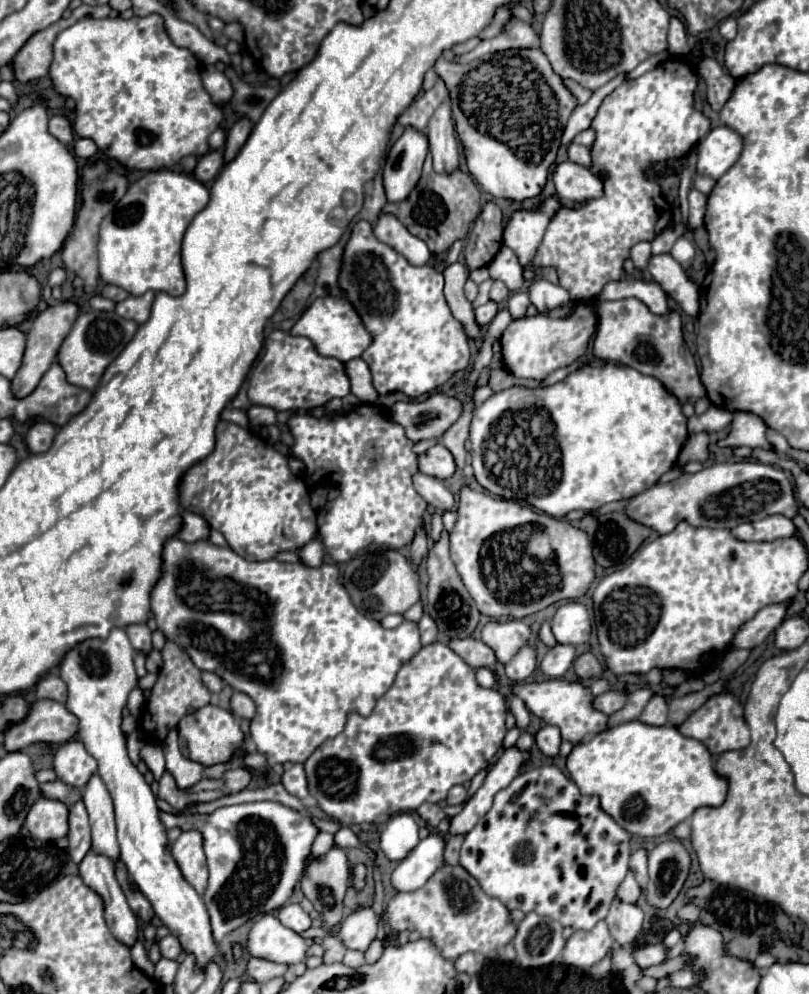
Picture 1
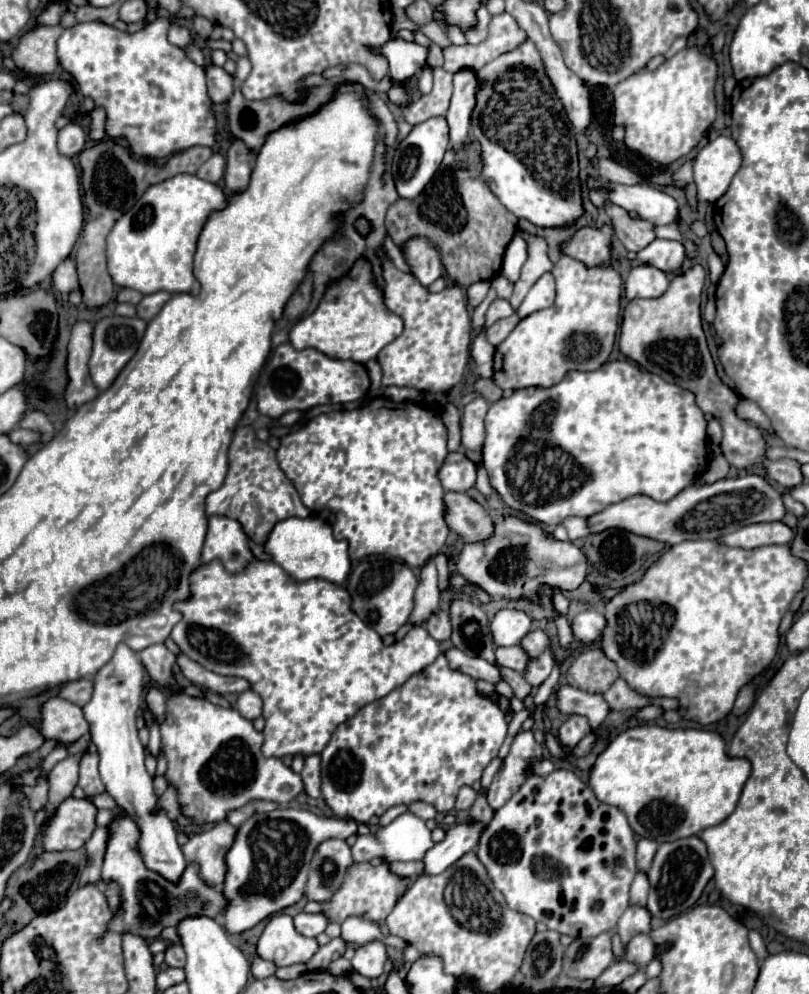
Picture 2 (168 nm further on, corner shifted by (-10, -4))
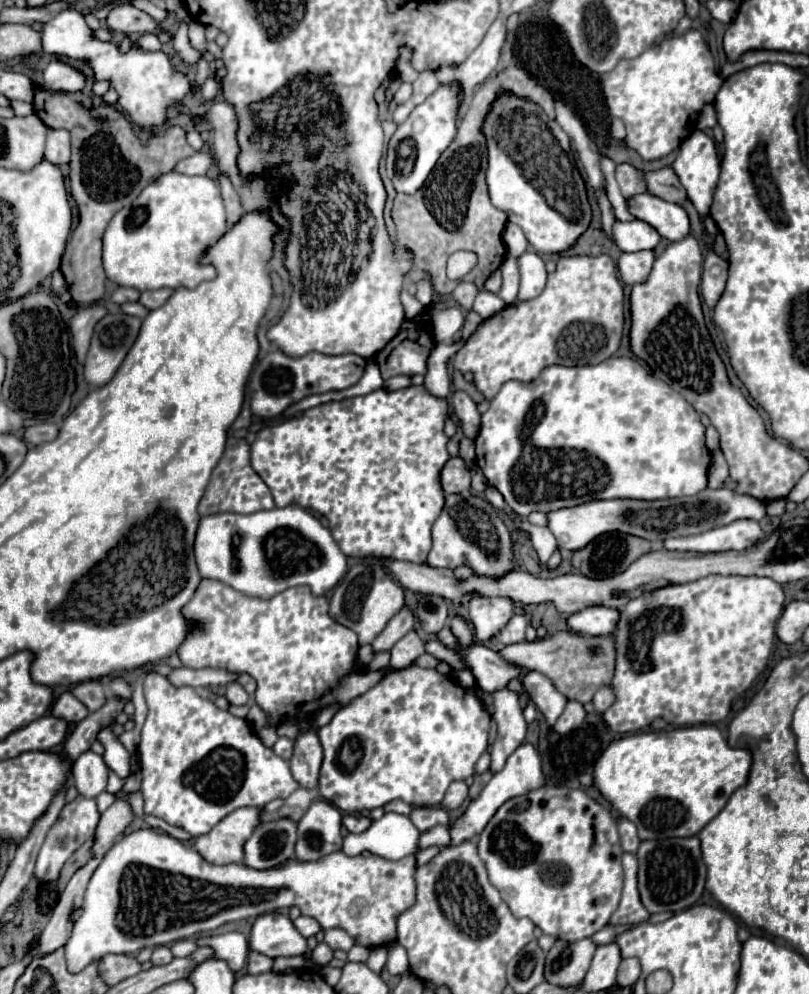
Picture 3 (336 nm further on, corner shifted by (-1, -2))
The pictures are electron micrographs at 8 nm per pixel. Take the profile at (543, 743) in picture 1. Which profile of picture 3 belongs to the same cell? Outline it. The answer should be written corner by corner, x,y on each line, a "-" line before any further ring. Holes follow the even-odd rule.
569,701
567,707
565,707
565,711
563,711
563,715
557,719
557,723
555,723
553,729
559,735
567,735
567,733
571,733
571,729
577,729
583,723
585,715
587,713
585,713
585,709
583,709
583,705
579,701

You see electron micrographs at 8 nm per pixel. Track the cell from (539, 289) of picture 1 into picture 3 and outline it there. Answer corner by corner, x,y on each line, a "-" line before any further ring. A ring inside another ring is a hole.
523,253
519,257
519,269
521,269
521,287
513,305
535,299
545,289
547,283
545,263
537,253

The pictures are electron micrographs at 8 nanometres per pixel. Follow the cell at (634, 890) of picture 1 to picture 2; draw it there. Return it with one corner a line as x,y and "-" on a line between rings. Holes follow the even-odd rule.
630,905
624,915
620,917
618,921
618,927
616,927
616,933
620,935
622,939
622,945
626,947
628,941
634,937
634,935
640,935
640,933
648,933
652,927
650,927
650,913
642,907
636,907
636,905

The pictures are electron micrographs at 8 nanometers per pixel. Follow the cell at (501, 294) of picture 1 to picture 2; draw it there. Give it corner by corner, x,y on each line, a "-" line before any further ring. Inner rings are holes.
498,275
496,279
492,279
492,287
496,289
496,295
502,299
510,299
512,295
512,281
508,281
506,277

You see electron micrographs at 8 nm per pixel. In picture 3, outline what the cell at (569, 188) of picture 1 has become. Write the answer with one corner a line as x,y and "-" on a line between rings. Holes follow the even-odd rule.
637,193
627,199
627,209
637,219
649,223
669,241
681,241
689,233
689,217
683,207
663,201
649,193

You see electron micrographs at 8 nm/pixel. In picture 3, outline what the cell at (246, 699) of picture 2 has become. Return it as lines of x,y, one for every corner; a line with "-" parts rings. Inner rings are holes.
229,683
225,697
231,705
247,705
249,703
249,695
239,683

